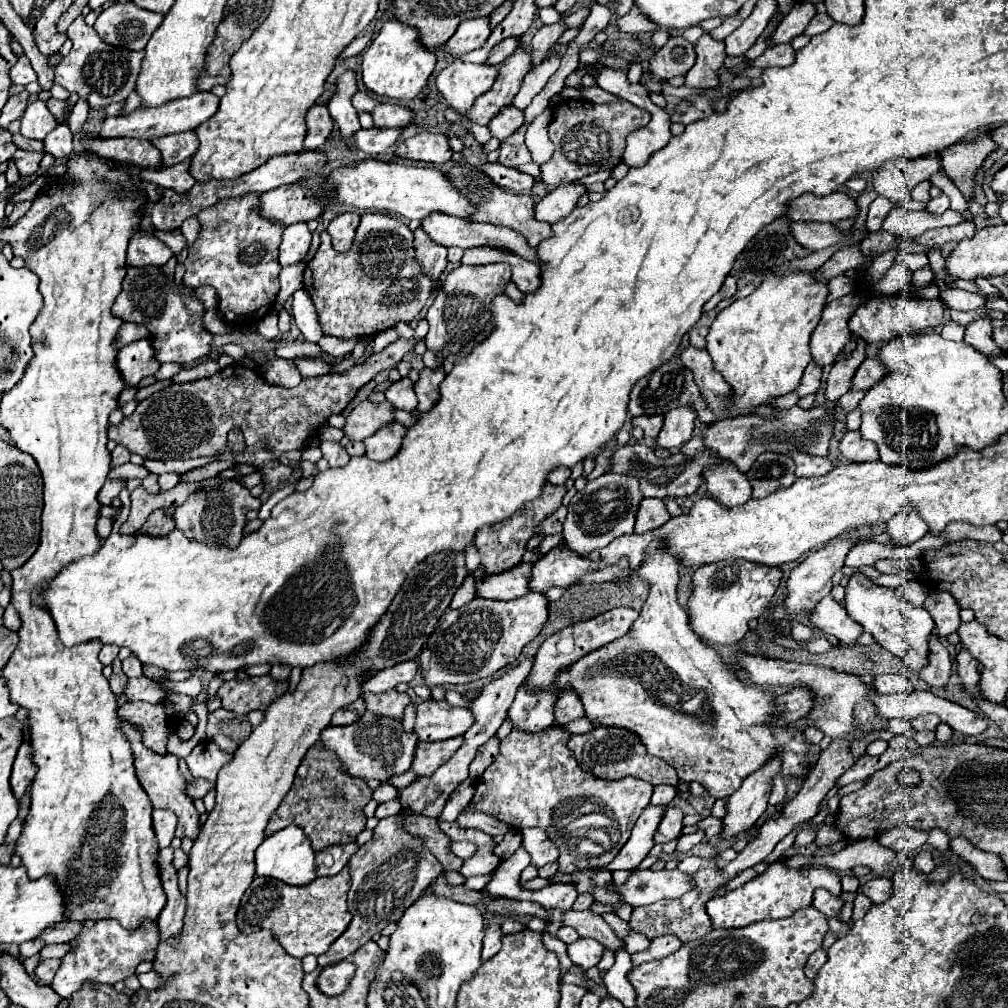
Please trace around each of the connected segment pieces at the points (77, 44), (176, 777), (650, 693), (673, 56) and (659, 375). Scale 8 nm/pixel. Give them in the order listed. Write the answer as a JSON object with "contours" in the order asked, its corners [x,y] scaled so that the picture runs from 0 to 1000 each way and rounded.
{"contours":[[[[77,16],[77,20],[69,24],[67,38],[73,42],[73,48],[56,65],[54,83],[60,83],[67,91],[77,93],[79,97],[85,97],[89,107],[93,107],[93,109],[101,109],[107,103],[125,99],[127,93],[135,87],[135,77],[139,73],[139,67],[141,67],[143,50],[131,52],[125,48],[107,46],[105,42],[99,40],[95,30],[83,22],[83,16]]],[[[119,716],[121,718],[121,724],[123,728],[127,730],[127,736],[129,736],[129,742],[133,746],[133,760],[135,760],[135,770],[141,778],[141,782],[145,784],[149,796],[151,796],[151,802],[167,802],[171,804],[175,810],[177,810],[177,821],[175,821],[175,829],[177,831],[188,831],[188,833],[194,833],[196,825],[198,825],[198,815],[196,815],[196,806],[190,798],[190,794],[185,790],[183,786],[183,780],[185,780],[185,774],[179,770],[177,766],[177,754],[173,748],[165,748],[165,750],[159,750],[155,746],[149,746],[141,734],[139,734],[139,726],[129,720],[127,716]]],[[[647,538],[633,565],[633,573],[645,577],[645,591],[635,607],[635,613],[627,619],[621,631],[593,645],[587,645],[583,651],[577,651],[563,663],[558,663],[544,685],[548,685],[550,688],[558,688],[565,681],[571,690],[575,690],[575,696],[579,698],[579,710],[589,720],[623,722],[635,732],[643,748],[665,756],[675,774],[694,776],[698,784],[710,794],[722,792],[734,782],[740,770],[754,764],[768,750],[772,750],[776,760],[774,768],[768,770],[762,794],[766,800],[772,800],[780,796],[780,774],[798,774],[812,756],[813,740],[800,738],[798,726],[792,722],[770,720],[772,708],[776,706],[776,700],[770,698],[770,688],[756,685],[754,681],[734,677],[712,651],[712,647],[690,631],[690,627],[683,619],[683,609],[671,597],[671,575],[675,565],[675,560],[671,558],[671,554],[659,548],[655,538]]],[[[671,36],[671,38],[665,38],[645,58],[645,71],[655,79],[663,79],[663,77],[681,73],[688,65],[688,60],[690,60],[688,46],[681,42],[677,36]]],[[[665,357],[661,361],[657,361],[655,365],[651,365],[649,369],[645,369],[643,373],[639,373],[637,377],[633,377],[633,381],[629,381],[627,389],[625,389],[625,399],[623,399],[623,407],[627,413],[637,413],[637,411],[661,411],[667,405],[673,403],[685,403],[692,409],[692,417],[696,421],[706,421],[710,419],[710,413],[706,413],[706,409],[702,407],[700,399],[696,397],[694,387],[690,385],[688,373],[683,365],[679,365],[679,361],[675,361],[673,357]]]]}

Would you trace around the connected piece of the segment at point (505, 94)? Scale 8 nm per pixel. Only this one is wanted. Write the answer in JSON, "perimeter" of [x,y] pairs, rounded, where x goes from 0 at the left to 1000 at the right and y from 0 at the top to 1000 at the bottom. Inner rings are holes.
{"perimeter":[[[516,46],[504,60],[498,62],[496,77],[492,79],[488,89],[478,93],[470,101],[468,111],[462,111],[460,115],[476,125],[482,125],[488,119],[488,115],[492,115],[492,111],[506,105],[506,101],[508,101],[510,93],[514,91],[516,81],[524,69],[526,69],[526,56]]]}

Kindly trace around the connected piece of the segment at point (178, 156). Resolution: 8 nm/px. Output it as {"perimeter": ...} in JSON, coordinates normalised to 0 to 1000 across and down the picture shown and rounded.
{"perimeter":[[[190,129],[179,131],[179,133],[169,133],[163,137],[155,137],[155,139],[151,139],[151,143],[159,149],[161,165],[165,165],[165,167],[183,161],[196,147],[196,139],[194,139],[194,133]]]}

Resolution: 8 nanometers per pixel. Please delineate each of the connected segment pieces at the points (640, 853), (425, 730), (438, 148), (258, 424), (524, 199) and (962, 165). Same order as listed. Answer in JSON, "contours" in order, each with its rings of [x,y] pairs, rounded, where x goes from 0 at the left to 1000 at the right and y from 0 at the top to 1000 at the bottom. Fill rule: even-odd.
{"contours":[[[[645,798],[631,813],[623,835],[619,837],[615,847],[601,859],[601,863],[605,863],[605,865],[629,863],[643,849],[645,841],[649,839],[649,825],[657,813],[657,808],[659,808],[659,800]]],[[[423,694],[413,700],[413,728],[421,736],[458,730],[470,718],[466,702],[450,702],[444,696]]],[[[415,131],[409,137],[399,139],[391,155],[405,157],[405,159],[417,159],[425,163],[442,163],[448,155],[448,149],[444,145],[444,137],[438,133],[429,133],[429,131]]],[[[397,335],[339,371],[300,375],[292,385],[266,381],[256,367],[232,359],[208,375],[171,381],[137,399],[131,413],[123,415],[117,423],[107,425],[107,437],[125,442],[131,450],[151,456],[187,456],[210,450],[218,450],[222,456],[222,450],[226,450],[236,460],[250,460],[258,468],[264,468],[262,484],[276,486],[288,474],[288,462],[278,460],[276,452],[288,446],[302,446],[306,437],[325,419],[327,411],[337,411],[353,389],[371,377],[375,369],[393,365],[401,351],[411,347],[411,341],[411,335]],[[232,423],[240,427],[244,438],[244,444],[236,450],[226,446],[224,435]]],[[[456,161],[456,163],[448,163],[448,167],[442,171],[442,175],[474,206],[472,212],[466,216],[468,220],[484,220],[484,222],[508,226],[508,228],[516,230],[528,246],[532,246],[538,238],[544,238],[544,234],[548,232],[548,224],[544,220],[534,220],[530,216],[530,198],[526,194],[510,192],[510,190],[504,190],[504,188],[492,185],[476,167]]],[[[984,127],[970,129],[964,141],[948,141],[946,145],[940,145],[931,151],[935,157],[935,167],[938,175],[949,185],[958,200],[966,198],[968,171],[976,163],[978,155],[990,147],[982,133],[984,133]]]]}

